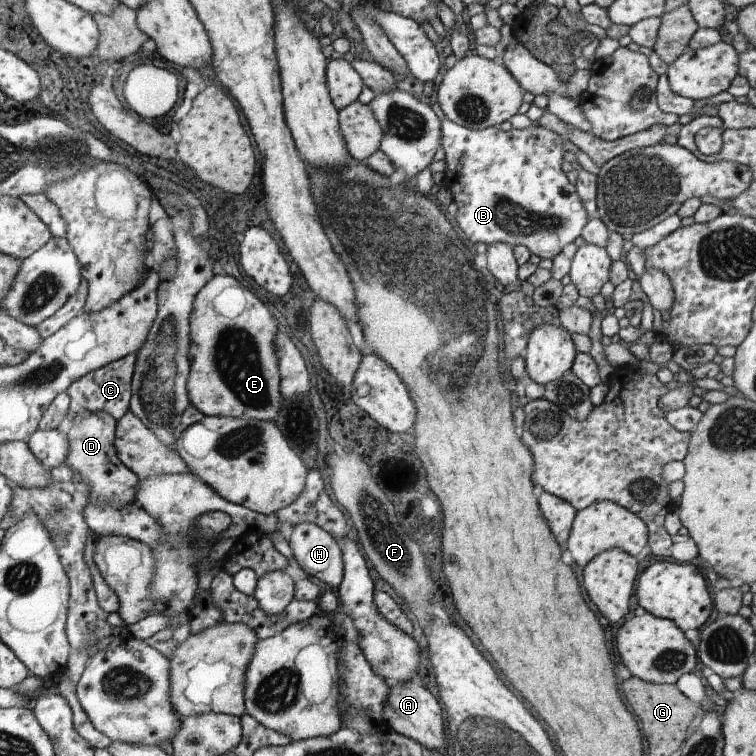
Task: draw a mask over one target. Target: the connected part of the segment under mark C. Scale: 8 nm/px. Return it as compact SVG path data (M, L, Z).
M130 353L119 361L111 362L103 366L102 369L85 374L78 381L74 382L68 388L71 401L66 420L74 421L74 418L82 416L86 412L97 413L100 411L111 414L118 420L129 409L132 396L131 380L133 379L136 361L137 353Z

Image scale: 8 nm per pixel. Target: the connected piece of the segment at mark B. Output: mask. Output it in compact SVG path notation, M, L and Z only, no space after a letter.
M442 115L440 118L442 146L447 164L442 186L450 190L450 200L456 201L458 210L455 216L458 226L470 242L473 244L481 242L487 246L502 242L512 248L522 245L540 259L554 259L564 246L571 245L582 235L582 228L590 219L580 196L576 194L574 184L568 182L568 178L560 168L564 154L560 144L568 141L566 135L556 134L554 130L548 130L538 124L522 130L512 128L508 132L500 130L498 125L471 130Z

